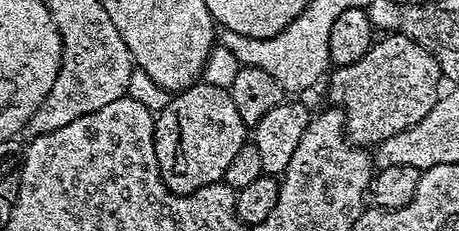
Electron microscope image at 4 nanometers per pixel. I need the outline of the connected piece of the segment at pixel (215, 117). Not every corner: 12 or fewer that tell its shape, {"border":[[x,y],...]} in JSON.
{"border":[[205,83],[155,114],[164,186],[218,185],[246,143],[231,92]]}

